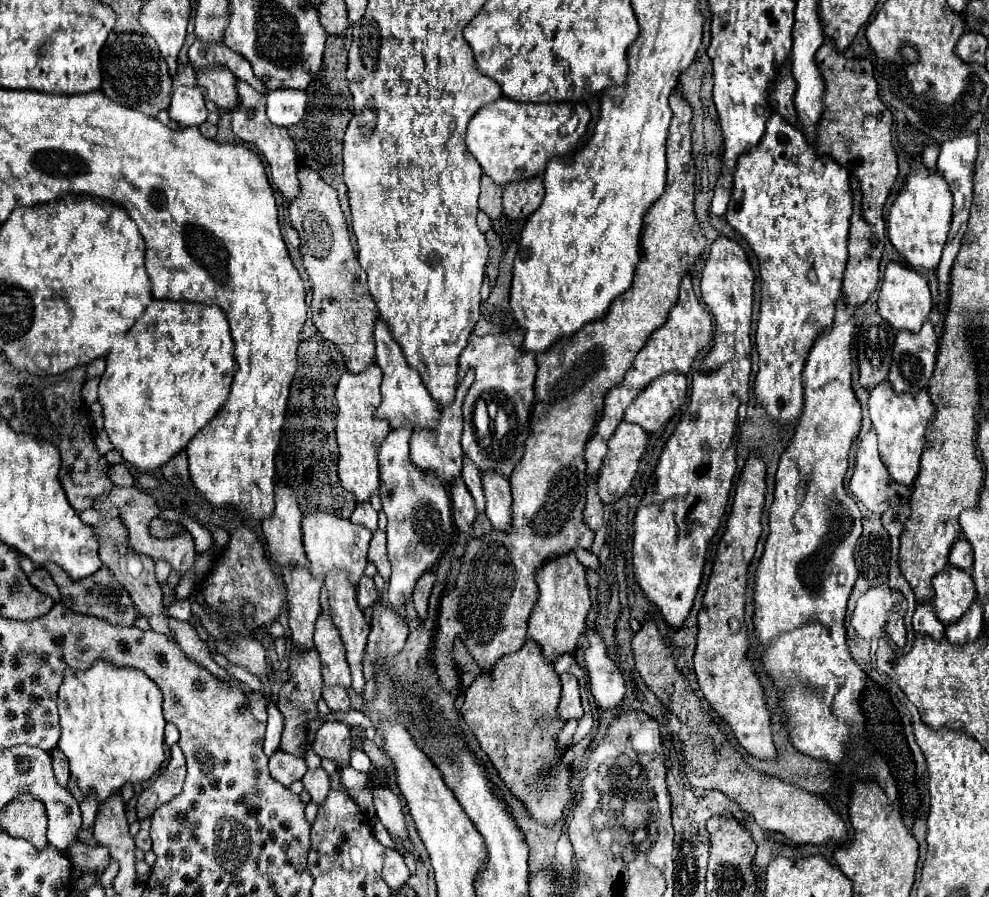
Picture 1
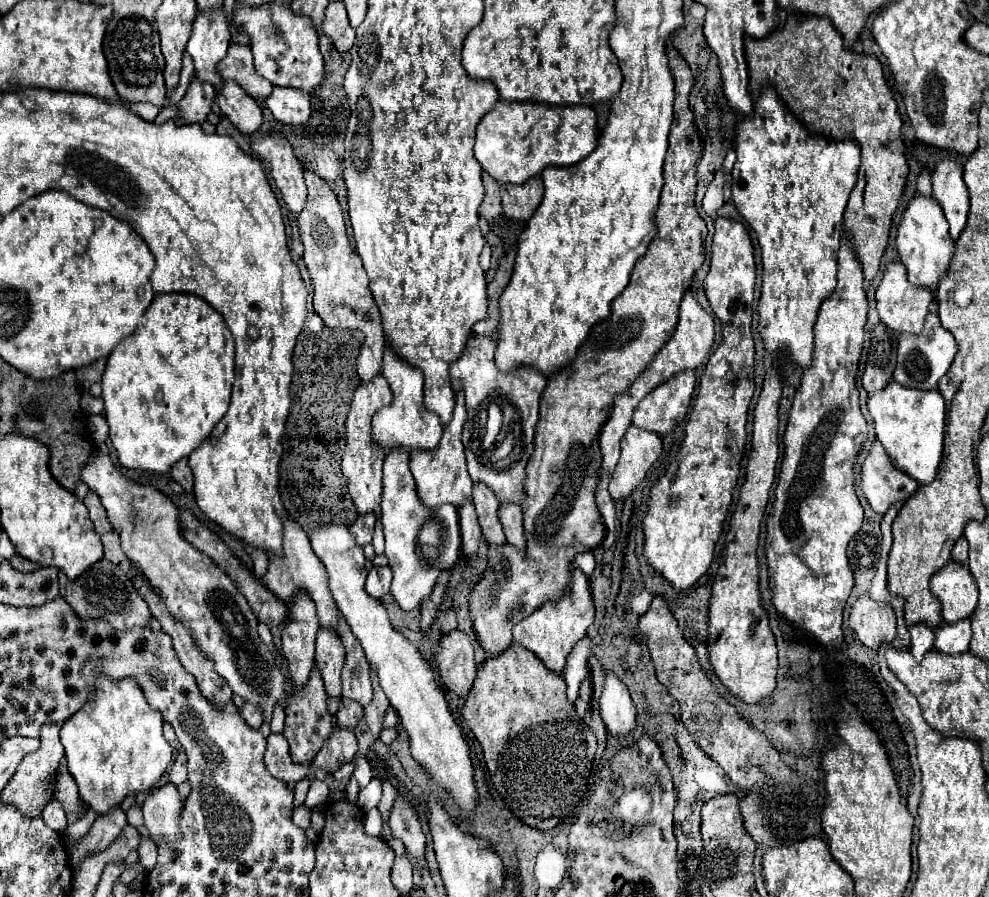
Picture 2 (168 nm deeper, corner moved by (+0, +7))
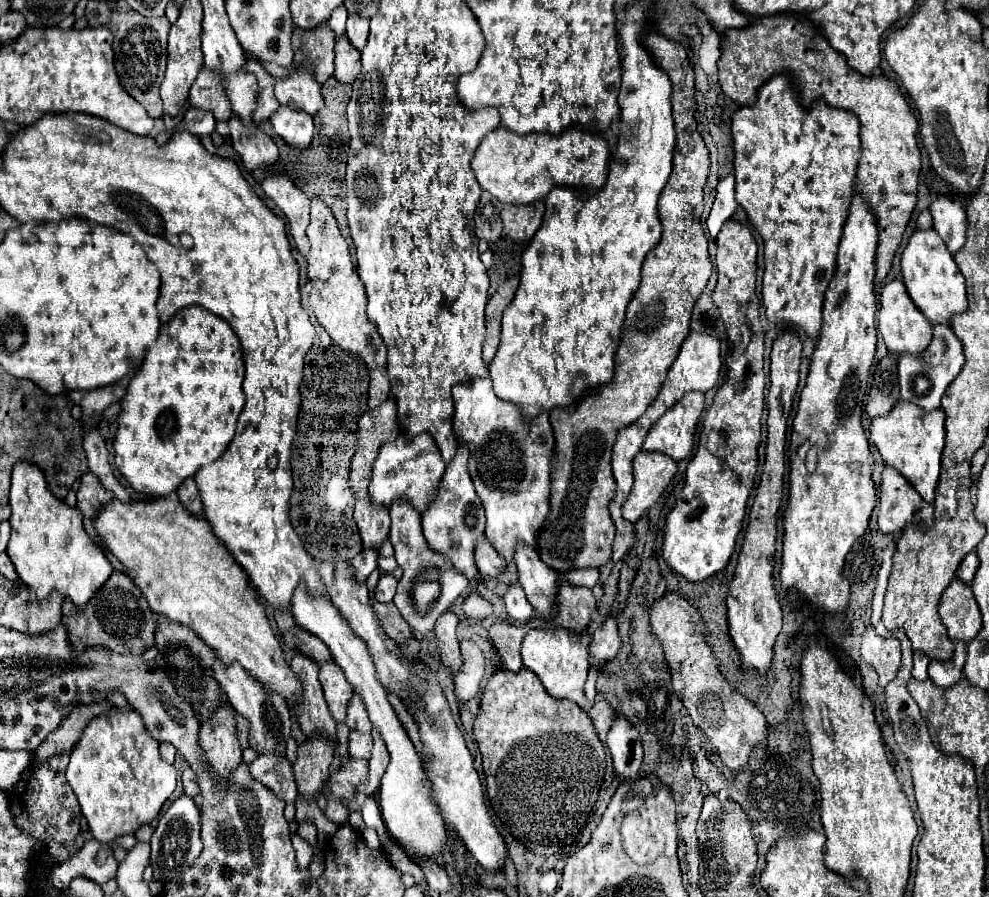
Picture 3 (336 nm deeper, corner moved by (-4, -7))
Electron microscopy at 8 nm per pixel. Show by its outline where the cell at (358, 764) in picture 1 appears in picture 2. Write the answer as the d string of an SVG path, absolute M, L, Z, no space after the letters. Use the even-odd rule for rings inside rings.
M358 758L356 760L356 768L354 768L354 778L358 780L360 788L364 788L370 780L372 780L372 772L370 772L370 766L364 758Z

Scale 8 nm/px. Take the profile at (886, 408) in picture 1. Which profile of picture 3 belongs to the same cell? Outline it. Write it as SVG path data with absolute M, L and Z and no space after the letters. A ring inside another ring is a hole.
M898 402L890 414L882 418L874 418L870 426L870 440L876 444L884 462L896 468L918 492L920 496L932 504L934 490L940 476L940 458L944 448L944 410L924 412L912 402Z

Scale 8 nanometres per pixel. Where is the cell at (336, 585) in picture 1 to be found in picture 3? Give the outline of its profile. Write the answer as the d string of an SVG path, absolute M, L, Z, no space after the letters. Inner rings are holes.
M354 696L350 700L350 706L348 706L348 718L346 718L346 726L350 730L358 730L358 732L364 732L364 734L370 734L372 732L372 724L368 720L368 714L364 712L364 706L362 706L362 700L358 696Z

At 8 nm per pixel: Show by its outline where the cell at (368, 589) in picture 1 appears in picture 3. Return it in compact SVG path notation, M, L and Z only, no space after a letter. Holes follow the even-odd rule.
M384 574L378 582L378 588L376 588L376 600L378 602L392 602L394 594L396 594L396 578L392 574Z

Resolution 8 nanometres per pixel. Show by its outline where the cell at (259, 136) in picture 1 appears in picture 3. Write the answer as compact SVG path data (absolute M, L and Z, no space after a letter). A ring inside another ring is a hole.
M276 174L272 178L266 178L262 182L262 190L286 214L290 234L296 242L296 248L304 258L308 258L310 244L306 238L306 226L310 222L310 200L284 174Z

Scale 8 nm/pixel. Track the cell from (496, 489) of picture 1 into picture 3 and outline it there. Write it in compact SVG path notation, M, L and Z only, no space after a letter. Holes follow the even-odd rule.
M518 544L516 546L516 566L520 576L520 586L542 616L554 616L556 612L556 594L558 594L558 574L552 572L536 554L534 548Z

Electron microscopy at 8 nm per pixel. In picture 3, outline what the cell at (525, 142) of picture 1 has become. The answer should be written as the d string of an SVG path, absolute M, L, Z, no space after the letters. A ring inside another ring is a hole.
M496 128L488 134L488 138L482 140L478 146L474 158L472 158L472 172L482 186L482 190L490 192L494 198L498 198L502 204L532 204L536 200L542 200L548 196L548 192L556 186L586 190L590 188L590 194L598 192L606 184L608 174L608 144L598 134L590 134L580 128L564 130L562 134L514 134L506 128Z

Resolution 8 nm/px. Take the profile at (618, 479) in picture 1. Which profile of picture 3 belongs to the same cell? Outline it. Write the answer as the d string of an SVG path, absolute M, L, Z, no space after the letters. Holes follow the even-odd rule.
M642 450L634 460L634 486L622 506L622 516L630 522L642 518L660 500L676 472L676 462L666 454Z

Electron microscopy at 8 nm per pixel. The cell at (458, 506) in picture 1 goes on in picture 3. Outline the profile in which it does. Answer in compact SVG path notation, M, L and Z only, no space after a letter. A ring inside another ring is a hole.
M482 538L476 546L476 564L482 578L496 578L502 570L506 570L506 560L492 550L492 544L486 538Z

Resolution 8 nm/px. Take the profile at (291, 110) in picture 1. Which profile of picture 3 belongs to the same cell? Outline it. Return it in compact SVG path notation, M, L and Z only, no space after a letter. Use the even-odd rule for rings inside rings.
M280 106L272 118L270 124L274 126L276 134L288 144L294 146L298 150L306 150L312 142L314 136L314 124L312 124L312 116L292 110L288 106Z

